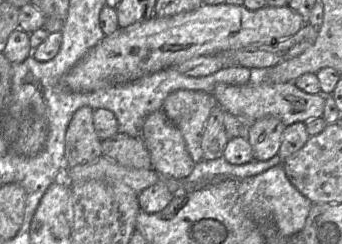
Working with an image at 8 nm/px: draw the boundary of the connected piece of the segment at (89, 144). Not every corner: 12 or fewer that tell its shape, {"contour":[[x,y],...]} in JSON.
{"contour":[[91,107],[72,116],[65,170],[103,155]]}

